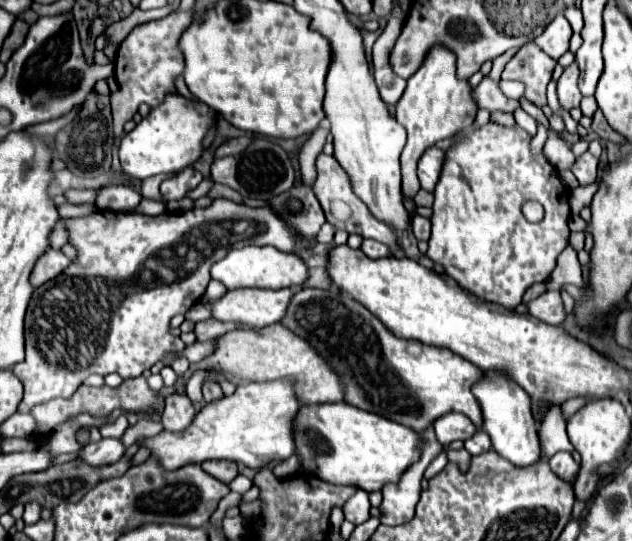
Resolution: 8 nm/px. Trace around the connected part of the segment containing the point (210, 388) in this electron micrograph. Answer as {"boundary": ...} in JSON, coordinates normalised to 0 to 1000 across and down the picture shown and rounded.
{"boundary":[[[339,706],[323,710],[320,725],[323,725],[323,743],[326,743],[326,747],[329,747],[329,743],[335,743],[335,739],[345,739],[345,736],[351,736],[351,732],[354,732],[354,728],[351,728],[351,721],[348,721],[348,713],[345,713],[345,710],[339,710]]]}

